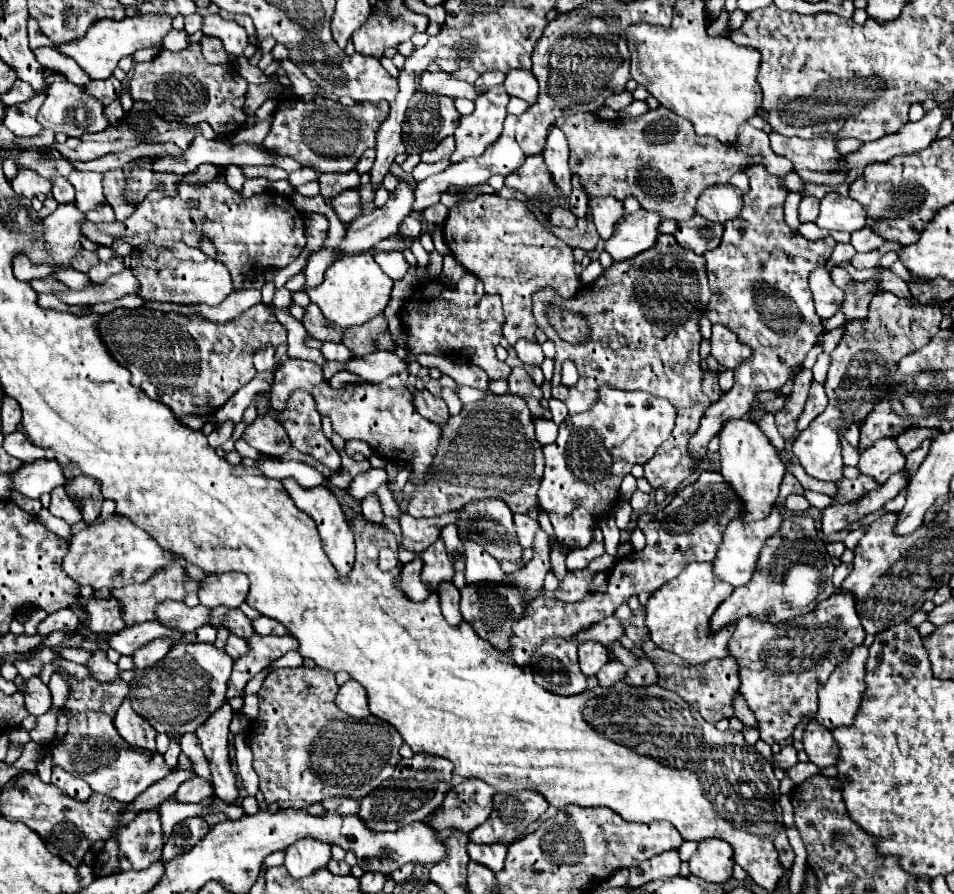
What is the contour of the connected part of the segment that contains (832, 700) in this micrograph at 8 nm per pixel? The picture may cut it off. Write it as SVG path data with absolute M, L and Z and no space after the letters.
M865 645L853 647L849 659L837 665L835 671L829 675L827 683L819 691L819 709L815 715L815 721L819 725L827 729L835 729L835 727L845 727L853 723L857 715L857 707L861 703L861 695L865 691L865 661L867 661L867 647Z

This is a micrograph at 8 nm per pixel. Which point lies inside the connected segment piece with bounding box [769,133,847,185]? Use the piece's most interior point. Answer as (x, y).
(813, 159)

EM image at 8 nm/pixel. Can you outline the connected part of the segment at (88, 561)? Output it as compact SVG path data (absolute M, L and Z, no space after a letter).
M109 517L103 523L93 523L87 529L73 535L69 543L69 553L63 559L63 571L79 585L89 585L95 591L101 587L127 587L133 583L147 581L159 567L169 561L177 561L187 569L193 579L205 579L205 571L185 563L179 555L169 555L157 547L155 539L125 517Z

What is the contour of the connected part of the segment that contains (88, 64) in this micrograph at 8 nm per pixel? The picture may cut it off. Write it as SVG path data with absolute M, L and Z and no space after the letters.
M141 15L125 17L121 21L115 19L101 19L95 21L83 39L55 45L55 49L71 59L77 61L77 65L91 77L91 79L109 79L113 69L117 67L121 57L133 55L135 51L151 45L161 45L161 39L171 31L171 19L159 17L159 15Z

